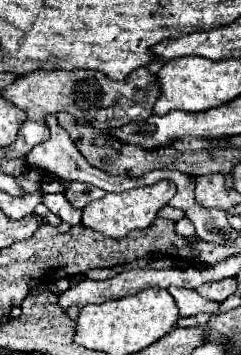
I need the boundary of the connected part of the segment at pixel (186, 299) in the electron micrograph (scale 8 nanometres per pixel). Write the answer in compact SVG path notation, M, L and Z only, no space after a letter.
M169 287L167 291L173 295L173 299L175 299L177 307L179 307L179 315L181 315L181 317L193 317L193 315L199 315L199 313L209 313L209 315L213 315L213 313L217 313L219 307L221 307L221 305L215 303L215 301L203 299L195 289Z

